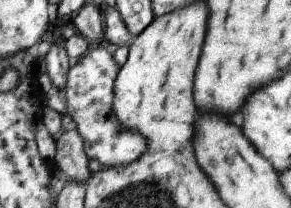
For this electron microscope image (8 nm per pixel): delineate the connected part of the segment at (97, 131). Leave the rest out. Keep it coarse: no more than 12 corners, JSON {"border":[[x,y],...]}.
{"border":[[105,44],[68,68],[65,111],[87,159],[129,164],[141,134],[113,116],[119,67]]}

